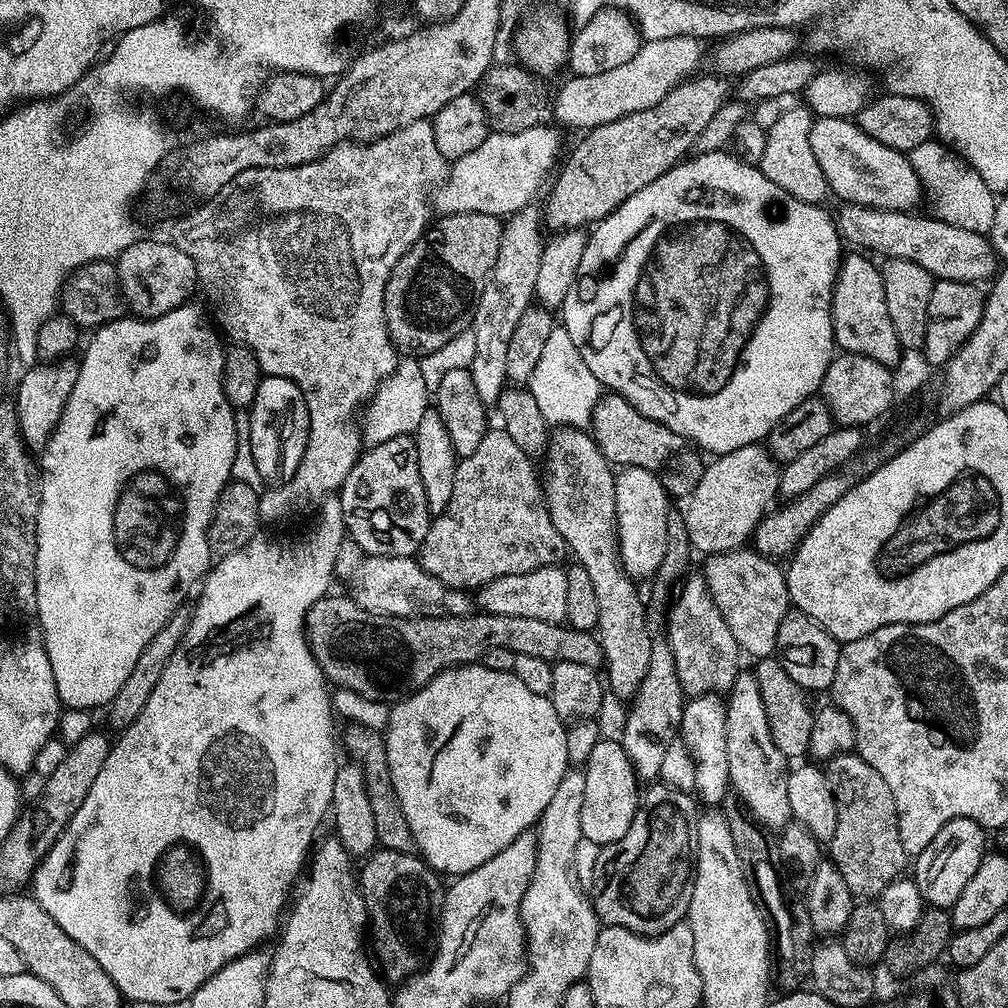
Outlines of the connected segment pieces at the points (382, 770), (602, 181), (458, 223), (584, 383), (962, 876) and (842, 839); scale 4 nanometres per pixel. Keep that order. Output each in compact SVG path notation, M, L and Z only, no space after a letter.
M357 724L345 729L345 732L342 732L342 748L352 755L349 757L358 762L362 770L362 778L366 782L366 795L370 797L370 811L374 813L374 834L377 845L380 848L415 853L414 834L410 834L410 822L406 822L406 814L402 814L402 802L398 802L398 794L390 778L390 762L386 758L383 735Z
M700 75L681 80L678 87L670 90L658 106L650 106L650 110L638 110L614 122L587 129L573 146L568 162L561 165L557 180L551 181L552 193L542 204L543 223L556 228L552 230L599 223L630 195L681 163L695 149L698 134L702 134L710 118L730 99L730 84L725 77Z
M467 212L441 215L439 219L402 254L386 282L384 313L388 337L397 353L408 358L424 357L471 329L476 303L502 242L504 226L499 216Z
M553 326L550 330L550 338L542 350L542 359L538 366L534 366L534 374L526 387L534 394L534 402L538 402L542 418L546 418L548 425L561 428L587 429L592 422L594 406L602 395L602 385L598 378L594 378L594 374L590 374L590 366L582 362L578 346L574 346L563 326Z
M954 818L934 834L934 842L930 842L930 846L926 846L926 850L914 860L914 879L925 905L951 909L952 904L958 902L958 894L962 894L966 882L974 878L974 870L978 870L986 855L984 836L985 828L970 818Z
M855 751L827 761L826 775L838 810L838 826L830 842L832 864L838 866L838 874L850 886L853 897L879 897L890 882L905 875L904 867L910 864L908 852L902 846L902 834L898 834L894 794L890 794L890 786L886 786L882 774Z

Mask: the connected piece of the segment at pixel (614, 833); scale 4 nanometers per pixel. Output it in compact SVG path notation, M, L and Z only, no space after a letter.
M599 740L590 750L588 763L583 765L586 790L582 794L582 822L580 835L598 845L618 842L630 830L634 814L642 799L641 789L636 789L638 777L623 743L618 740Z

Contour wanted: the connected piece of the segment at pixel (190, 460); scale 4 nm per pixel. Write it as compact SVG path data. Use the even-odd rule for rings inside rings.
M189 302L178 306L174 310L170 310L170 314L162 314L155 316L152 320L143 318L121 318L104 324L101 328L95 329L91 333L92 341L88 344L84 356L80 360L80 369L78 370L78 382L74 382L74 390L70 390L70 398L66 402L66 410L62 410L62 418L58 422L58 426L52 431L52 437L48 439L48 445L42 449L38 456L38 468L40 471L40 513L38 514L38 522L36 523L36 593L38 594L38 606L36 607L36 616L40 620L40 628L42 639L44 641L44 649L50 658L50 670L54 670L54 682L58 686L58 698L64 708L86 708L89 710L103 709L118 694L118 690L122 690L122 686L126 682L126 677L134 670L135 664L138 663L138 657L141 656L142 650L146 650L150 638L154 638L154 634L158 634L158 630L162 630L162 626L166 626L166 622L174 614L174 610L178 610L187 600L188 591L195 589L201 583L202 577L207 573L210 565L213 563L214 554L208 545L208 527L212 521L214 514L214 506L218 502L218 494L222 494L222 490L232 480L232 467L234 466L234 454L236 453L236 412L230 406L228 401L228 393L224 391L224 362L226 359L225 345L220 345L221 337L218 335L217 329L214 327L213 321L204 317L202 309L196 305L196 302Z

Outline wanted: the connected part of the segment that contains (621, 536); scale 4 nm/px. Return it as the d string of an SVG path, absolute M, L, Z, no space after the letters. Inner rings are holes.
M620 468L616 472L616 538L620 541L620 563L633 580L655 577L666 550L666 518L670 497L660 484L659 475L645 468Z

